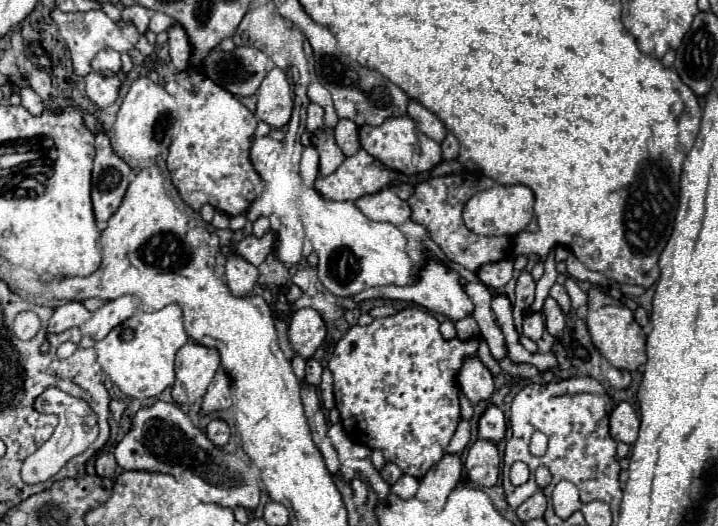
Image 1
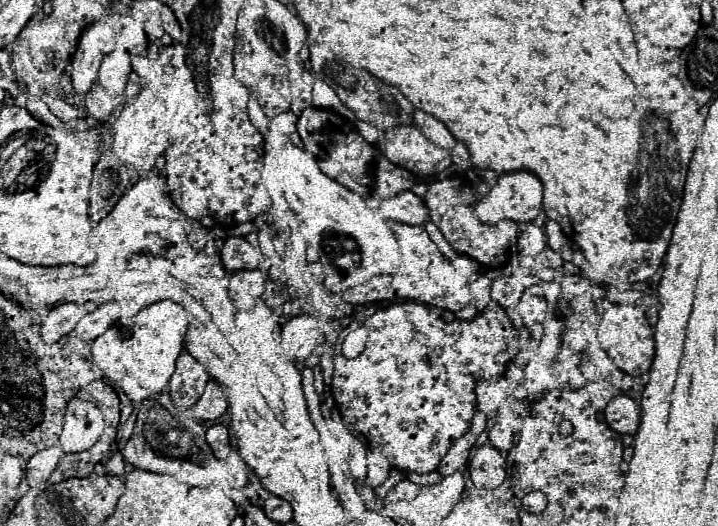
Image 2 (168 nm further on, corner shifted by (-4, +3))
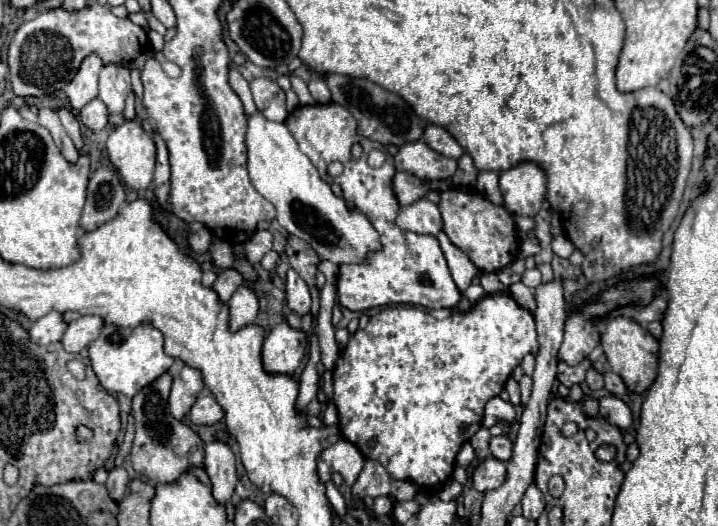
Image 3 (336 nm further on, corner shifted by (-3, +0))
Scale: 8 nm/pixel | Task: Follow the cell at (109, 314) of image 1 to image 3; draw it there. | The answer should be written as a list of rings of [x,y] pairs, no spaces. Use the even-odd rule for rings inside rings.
[[[81,316],[79,320],[71,322],[63,336],[63,346],[67,352],[81,352],[87,344],[97,340],[105,322],[99,316]]]

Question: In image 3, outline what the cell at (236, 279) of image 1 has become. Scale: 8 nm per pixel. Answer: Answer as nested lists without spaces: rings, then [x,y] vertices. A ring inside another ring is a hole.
[[[241,284],[229,300],[229,310],[231,310],[231,320],[229,320],[231,330],[239,330],[251,324],[259,312],[259,298],[255,290],[249,284]]]

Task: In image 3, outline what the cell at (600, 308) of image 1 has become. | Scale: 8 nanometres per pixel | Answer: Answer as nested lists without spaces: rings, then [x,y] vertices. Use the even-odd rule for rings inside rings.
[[[617,316],[607,324],[605,332],[601,334],[601,346],[603,346],[603,352],[607,356],[611,370],[623,378],[623,382],[627,384],[627,388],[631,392],[641,394],[653,384],[653,380],[657,376],[659,342],[649,334],[649,330],[641,328],[635,320]]]

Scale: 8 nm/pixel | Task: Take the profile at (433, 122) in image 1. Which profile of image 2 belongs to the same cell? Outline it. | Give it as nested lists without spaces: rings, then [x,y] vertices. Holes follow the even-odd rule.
[[[416,111],[414,123],[416,123],[416,127],[422,129],[422,133],[424,133],[432,143],[436,143],[436,145],[440,145],[440,147],[444,147],[444,149],[452,149],[452,147],[458,143],[458,141],[454,139],[454,135],[446,129],[446,125],[444,125],[440,119],[436,119],[434,115],[426,113],[426,111]]]

